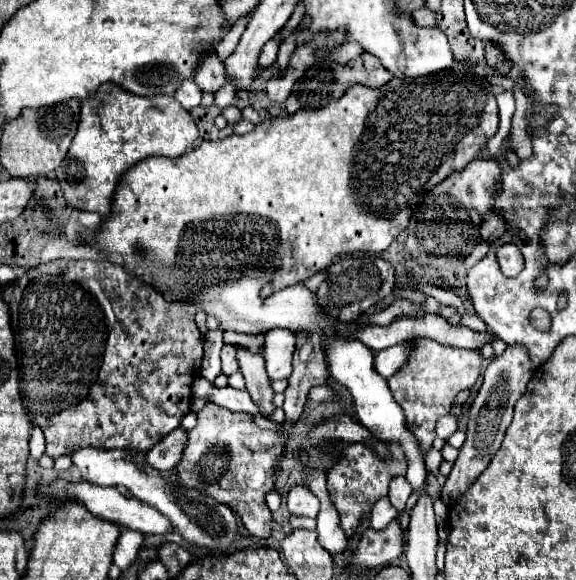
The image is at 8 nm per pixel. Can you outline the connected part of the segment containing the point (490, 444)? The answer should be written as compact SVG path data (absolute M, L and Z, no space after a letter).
M521 343L507 345L505 353L495 355L491 359L491 363L487 365L485 375L483 375L483 385L481 385L481 389L479 389L479 393L477 393L477 397L471 403L469 413L467 413L467 431L465 431L467 439L465 439L463 447L459 449L459 457L453 463L453 469L447 477L445 489L441 493L441 499L445 501L445 505L455 503L457 497L483 473L487 463L493 459L493 455L501 447L501 441L503 441L507 427L511 425L513 407L515 407L517 399L525 393L531 377L533 377L533 363L529 359L527 347Z

